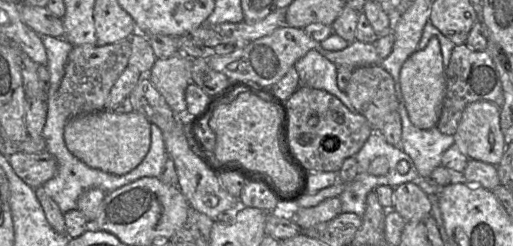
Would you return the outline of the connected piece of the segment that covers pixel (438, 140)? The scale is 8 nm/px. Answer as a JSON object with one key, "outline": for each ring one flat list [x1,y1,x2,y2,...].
{"outline":[[399,102,398,112,402,123,402,138,400,148,408,154,415,163,419,175,428,178,432,171,441,165,443,153,455,144,454,136,443,134,436,126,431,129,416,127,409,118,404,102]]}

